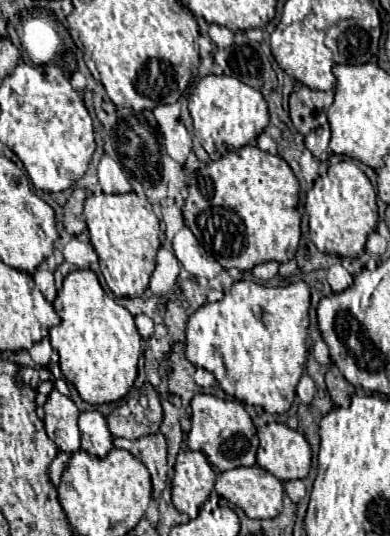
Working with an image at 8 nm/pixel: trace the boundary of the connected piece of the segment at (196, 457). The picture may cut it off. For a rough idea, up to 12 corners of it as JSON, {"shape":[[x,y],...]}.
{"shape":[[180,451],[172,501],[192,519],[216,475],[198,451]]}

